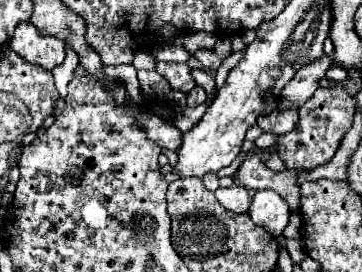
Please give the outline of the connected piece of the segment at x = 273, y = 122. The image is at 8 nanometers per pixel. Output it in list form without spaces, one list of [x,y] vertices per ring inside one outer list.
[[[275,99],[275,111],[271,111],[271,115],[267,115],[267,119],[259,119],[257,125],[259,125],[265,133],[283,135],[283,133],[291,131],[291,127],[295,127],[295,123],[299,121],[299,115],[297,115],[297,109],[279,113],[279,111],[277,111],[277,105],[279,105],[279,99]]]

